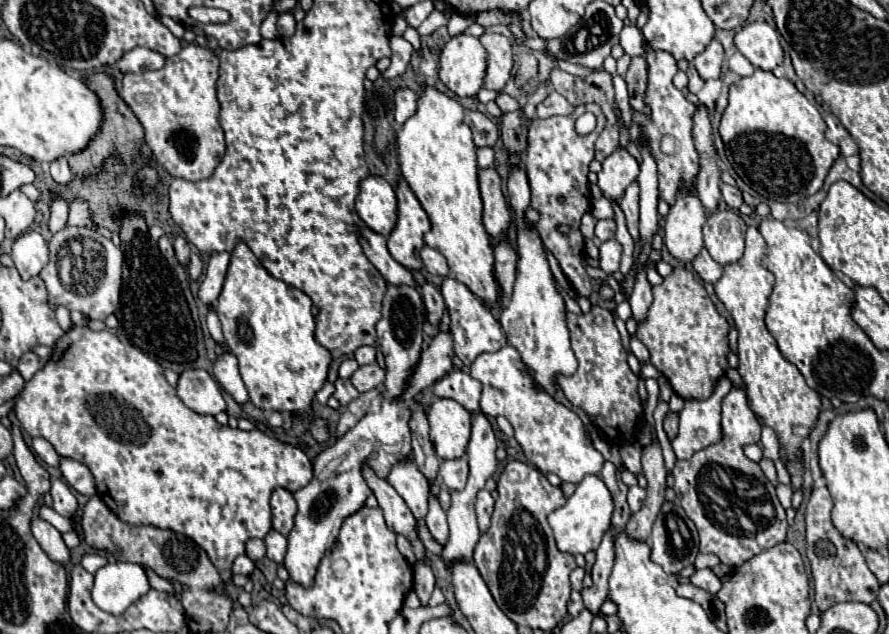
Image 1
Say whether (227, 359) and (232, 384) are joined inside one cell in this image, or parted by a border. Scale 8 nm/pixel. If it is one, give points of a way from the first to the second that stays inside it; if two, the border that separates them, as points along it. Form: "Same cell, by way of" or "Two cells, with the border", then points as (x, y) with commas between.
Same cell, by way of (231, 372)

